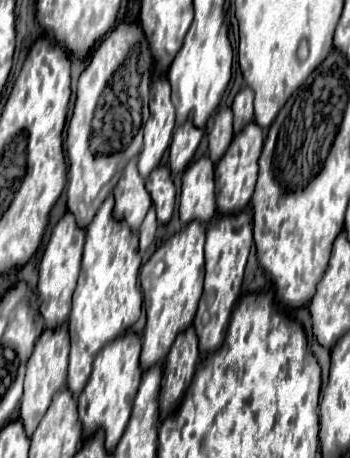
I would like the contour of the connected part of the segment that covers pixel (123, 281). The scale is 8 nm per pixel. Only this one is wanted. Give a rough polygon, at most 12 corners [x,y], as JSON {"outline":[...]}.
{"outline":[[113,196],[85,232],[67,388],[141,314],[137,232]]}

